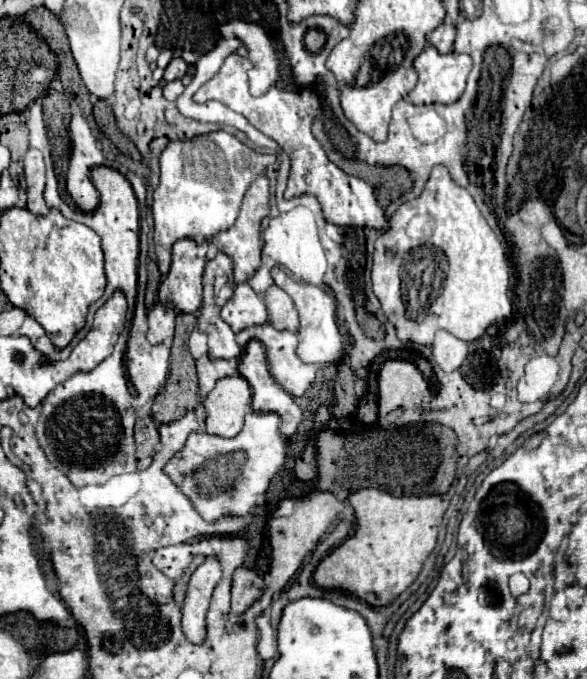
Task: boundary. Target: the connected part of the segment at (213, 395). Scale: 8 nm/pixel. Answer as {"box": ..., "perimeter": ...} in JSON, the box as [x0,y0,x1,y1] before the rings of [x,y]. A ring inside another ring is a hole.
{"box":[206,376,252,436],"perimeter":[[[244,376],[220,378],[206,396],[206,432],[216,436],[236,436],[242,430],[244,414],[250,410],[252,390]]]}

